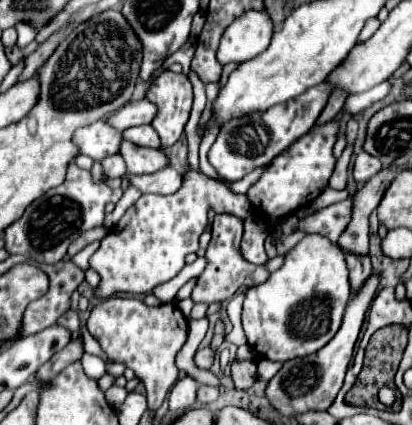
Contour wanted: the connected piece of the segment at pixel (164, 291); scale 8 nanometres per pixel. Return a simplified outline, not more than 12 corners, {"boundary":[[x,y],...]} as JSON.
{"boundary":[[205,257],[185,265],[173,279],[157,285],[153,293],[161,303],[173,301],[191,277],[199,277]]}

